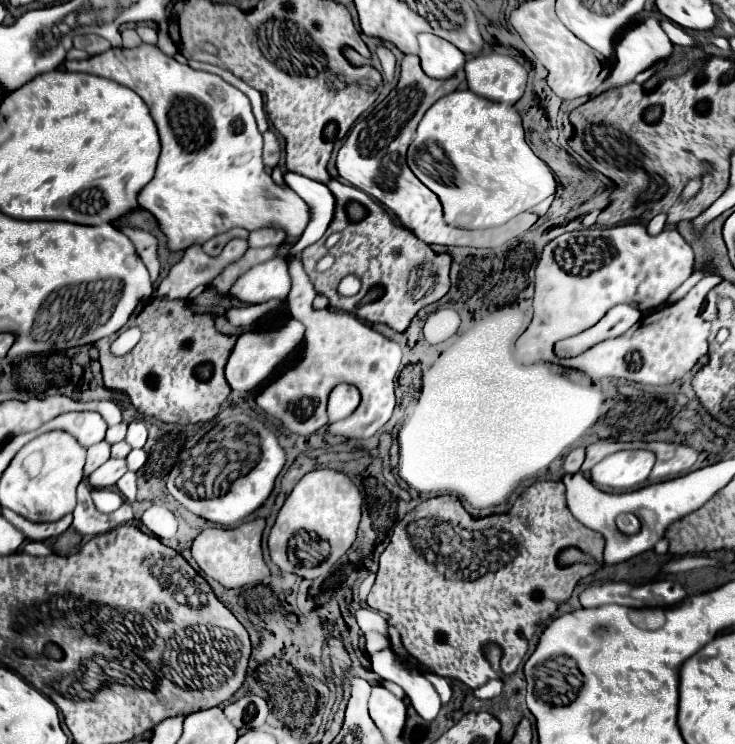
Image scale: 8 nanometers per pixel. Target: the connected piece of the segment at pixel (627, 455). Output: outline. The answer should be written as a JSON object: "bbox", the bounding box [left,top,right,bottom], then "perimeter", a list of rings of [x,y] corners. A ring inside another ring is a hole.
{"bbox":[592,450,654,490],"perimeter":[[[648,450],[610,454],[592,468],[592,482],[608,490],[636,490],[646,484],[654,460]]]}

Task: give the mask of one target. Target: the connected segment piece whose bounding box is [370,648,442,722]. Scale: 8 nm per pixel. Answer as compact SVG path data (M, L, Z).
M388 648L374 652L370 656L370 662L380 678L396 682L406 692L410 704L426 722L436 720L442 702L434 686L422 676L422 672L396 658L396 654L390 652Z

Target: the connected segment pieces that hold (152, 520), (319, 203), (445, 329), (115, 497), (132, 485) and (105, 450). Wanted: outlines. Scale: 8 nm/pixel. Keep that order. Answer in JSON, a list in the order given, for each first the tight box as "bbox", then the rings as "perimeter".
[{"bbox":[142,504,178,540],"perimeter":[[[154,504],[150,506],[144,516],[142,516],[142,522],[144,526],[154,534],[158,536],[160,540],[168,540],[176,534],[178,530],[178,520],[176,516],[166,508],[166,506],[160,506],[160,504]]]},{"bbox":[284,172,334,256],"perimeter":[[[288,172],[284,176],[284,180],[296,194],[300,194],[300,198],[310,208],[310,224],[306,226],[304,234],[298,238],[298,242],[290,250],[290,256],[298,256],[304,250],[304,246],[318,242],[324,236],[324,232],[328,230],[328,224],[334,214],[334,196],[324,184],[314,182],[306,176],[298,176],[298,174]]]},{"bbox":[424,308,460,344],"perimeter":[[[440,308],[432,312],[424,326],[424,336],[430,344],[440,344],[448,340],[460,326],[460,316],[452,308]]]},{"bbox":[92,488,124,512],"perimeter":[[[104,488],[104,490],[94,490],[92,492],[92,500],[96,504],[96,508],[100,512],[114,512],[116,508],[120,508],[120,504],[124,502],[122,496],[114,490],[114,488]]]},{"bbox":[116,472,136,502],"perimeter":[[[126,472],[118,482],[116,482],[120,494],[128,500],[134,502],[136,500],[136,472]]]},{"bbox":[84,440,110,478],"perimeter":[[[106,440],[94,444],[88,448],[88,458],[84,466],[84,478],[88,478],[98,466],[102,466],[110,458],[110,444]]]}]

